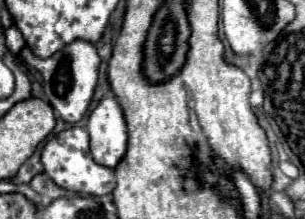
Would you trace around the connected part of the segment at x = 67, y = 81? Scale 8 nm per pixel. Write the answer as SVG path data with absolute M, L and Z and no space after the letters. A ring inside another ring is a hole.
M72 41L68 43L64 49L56 51L52 57L48 59L40 59L36 57L28 47L20 53L20 57L34 69L40 71L42 79L44 79L44 95L46 101L56 109L56 113L68 121L68 123L76 123L84 117L84 113L88 111L90 103L92 103L92 95L98 83L98 67L100 67L100 57L98 51L92 43L88 41Z

